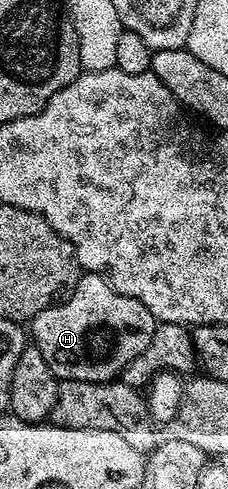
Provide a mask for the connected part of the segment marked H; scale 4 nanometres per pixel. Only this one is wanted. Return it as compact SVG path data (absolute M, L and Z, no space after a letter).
M85 271L70 297L33 317L31 341L62 382L115 381L135 355L143 355L158 324L143 303L115 291L100 273Z

